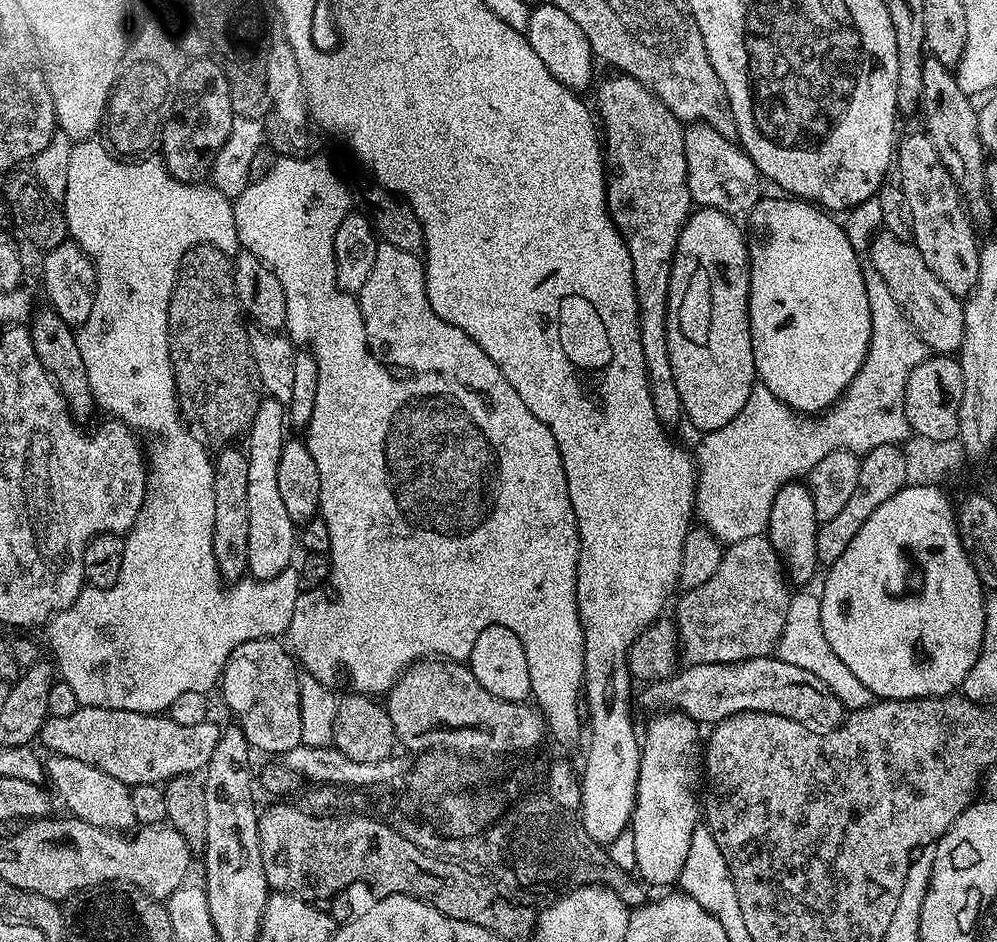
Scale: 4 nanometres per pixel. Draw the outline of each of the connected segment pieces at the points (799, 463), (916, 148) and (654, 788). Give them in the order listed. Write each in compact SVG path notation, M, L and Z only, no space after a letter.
M865 271L864 281L866 298L870 298L870 346L858 374L832 407L813 416L801 414L788 408L768 388L757 386L746 398L746 406L726 426L699 437L700 445L694 448L694 512L721 545L763 537L778 490L807 477L826 454L843 448L863 454L878 446L903 445L909 439L904 413L906 382L914 366L926 359L926 346L898 302L894 302L882 274Z
M920 130L899 137L894 153L894 168L900 171L898 185L913 218L912 243L922 258L926 258L926 266L938 274L938 282L942 282L950 294L967 298L978 282L981 245L976 244L976 232L972 229L974 221L950 170L942 166L942 158L938 158L934 142L930 142L928 135Z
M661 711L651 719L642 735L640 777L634 785L630 825L636 853L634 868L648 884L675 885L686 862L690 838L702 816L697 779L697 749L701 745L702 728L684 712Z

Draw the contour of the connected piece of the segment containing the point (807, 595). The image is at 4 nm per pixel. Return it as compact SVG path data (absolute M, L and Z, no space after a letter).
M800 590L793 595L780 639L776 642L775 655L790 666L802 666L802 670L810 670L810 674L822 678L822 682L826 682L826 686L830 686L830 690L834 690L836 697L844 703L845 709L865 708L873 703L873 694L866 690L866 686L862 686L862 682L858 682L858 678L854 678L846 662L842 662L842 658L830 650L830 642L826 642L826 634L822 630L820 597L815 591L808 591L812 590Z

